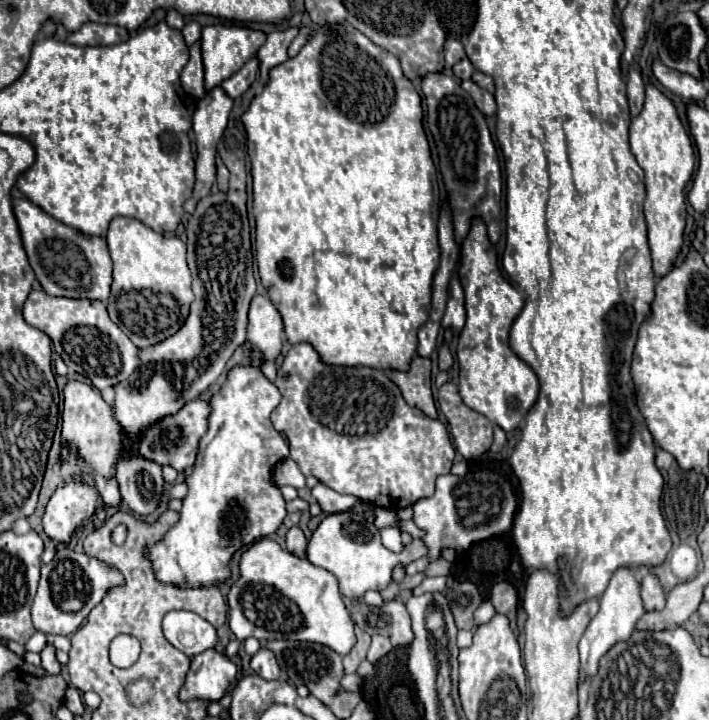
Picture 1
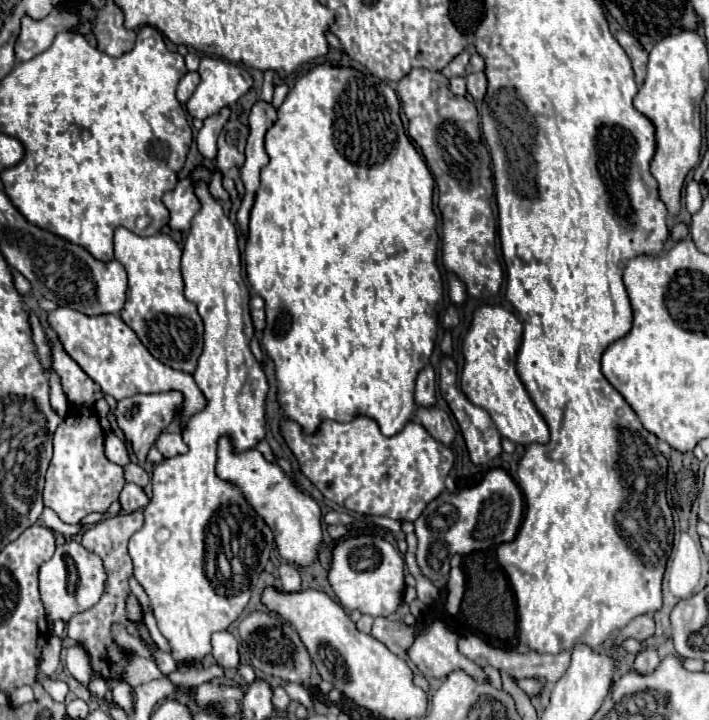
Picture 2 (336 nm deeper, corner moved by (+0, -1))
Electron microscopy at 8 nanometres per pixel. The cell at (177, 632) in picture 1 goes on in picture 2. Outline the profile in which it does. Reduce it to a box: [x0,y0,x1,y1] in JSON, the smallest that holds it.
[212,632,238,668]

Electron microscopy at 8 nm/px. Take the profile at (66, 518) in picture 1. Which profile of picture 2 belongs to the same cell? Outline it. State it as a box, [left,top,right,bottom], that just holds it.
[44,342,124,524]

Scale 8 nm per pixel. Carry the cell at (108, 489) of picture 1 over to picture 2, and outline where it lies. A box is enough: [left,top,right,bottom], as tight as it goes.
[104,434,130,464]

